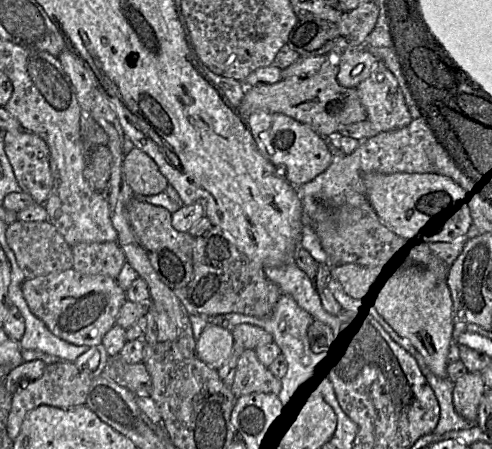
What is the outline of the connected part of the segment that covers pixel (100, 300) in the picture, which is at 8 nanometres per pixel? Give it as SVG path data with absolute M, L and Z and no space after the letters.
M74 269L25 279L23 296L31 312L59 338L74 345L94 346L116 324L118 312L126 300L117 281L104 275L85 275Z

